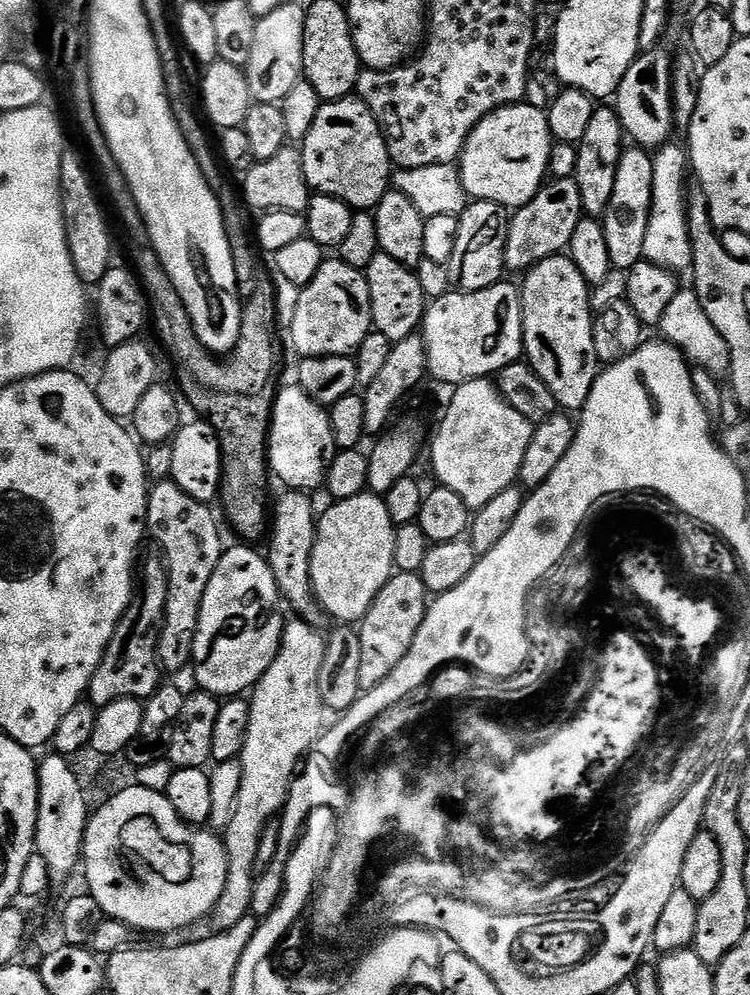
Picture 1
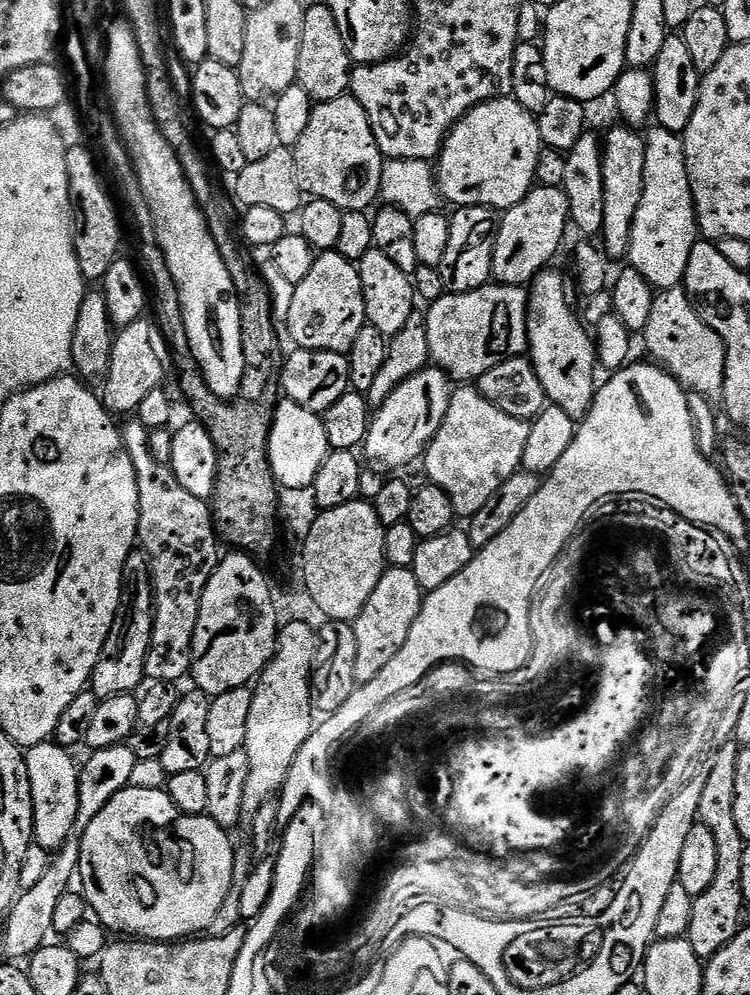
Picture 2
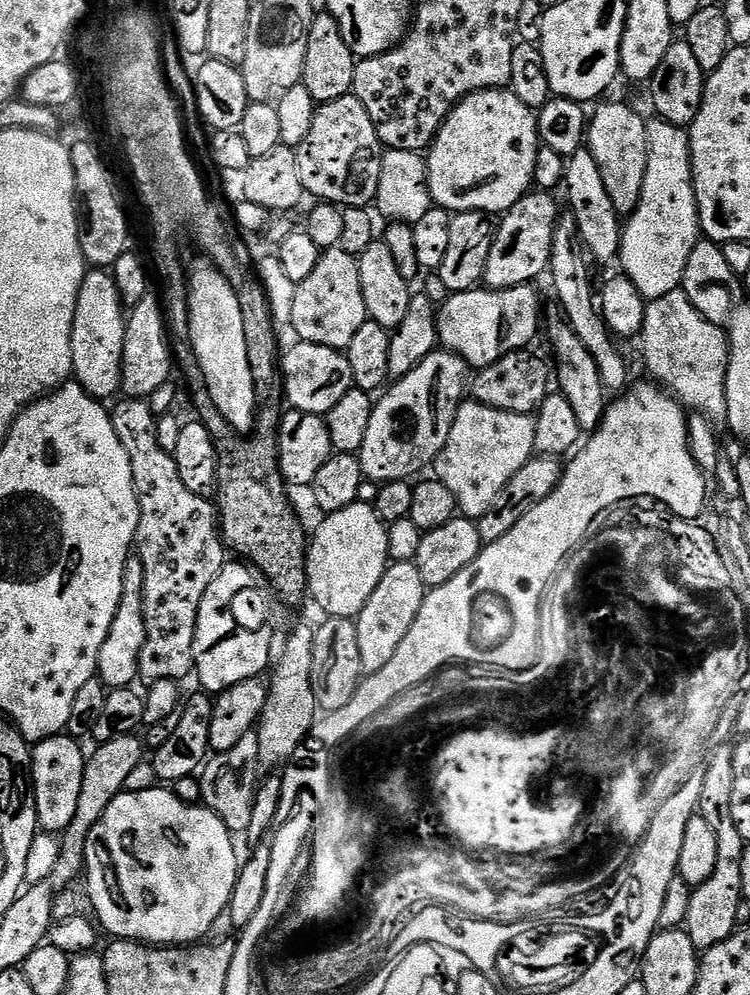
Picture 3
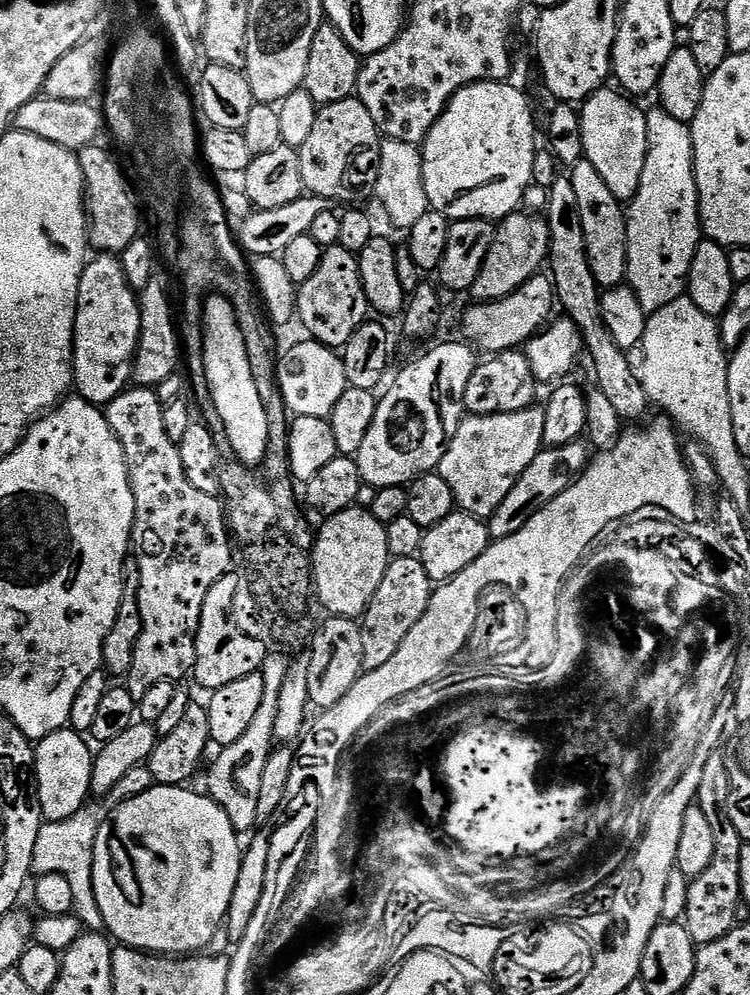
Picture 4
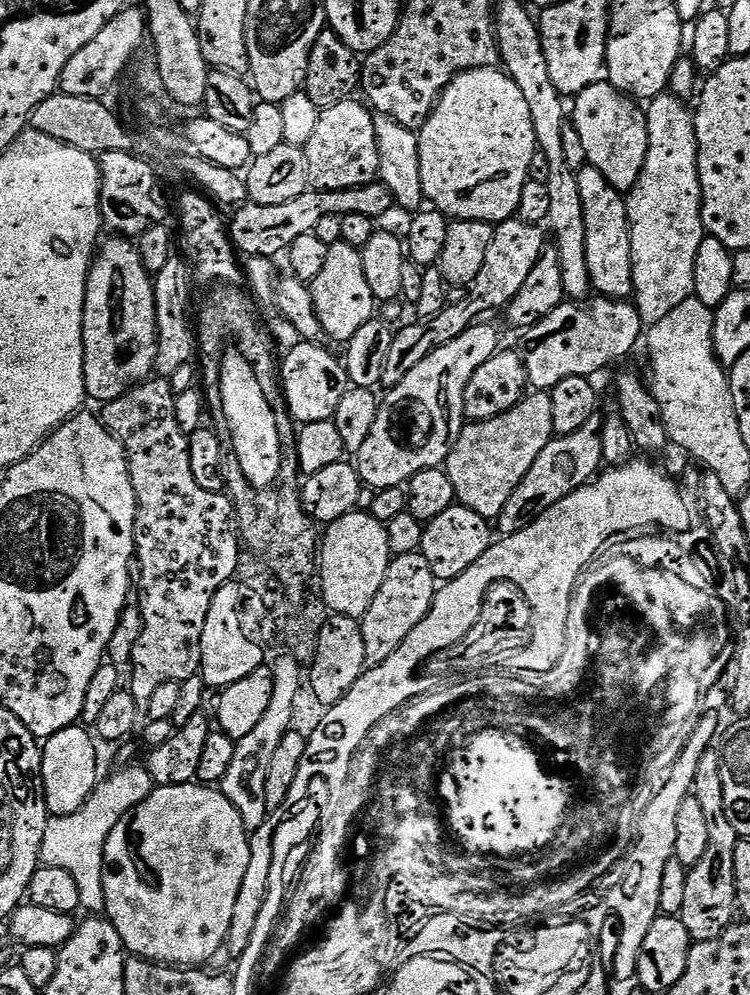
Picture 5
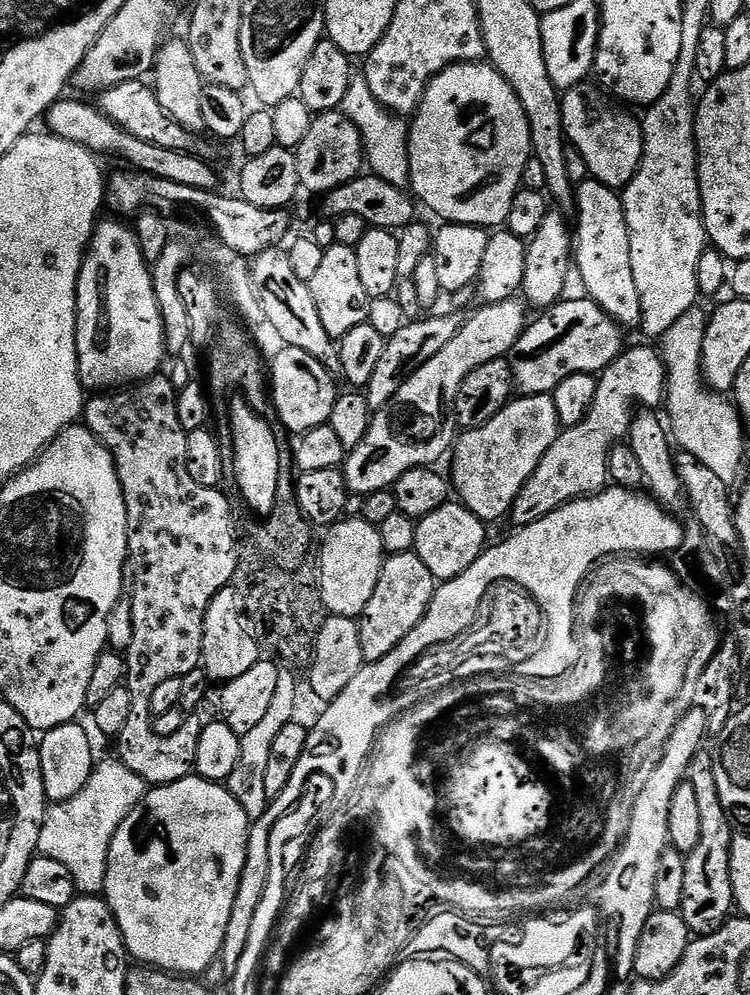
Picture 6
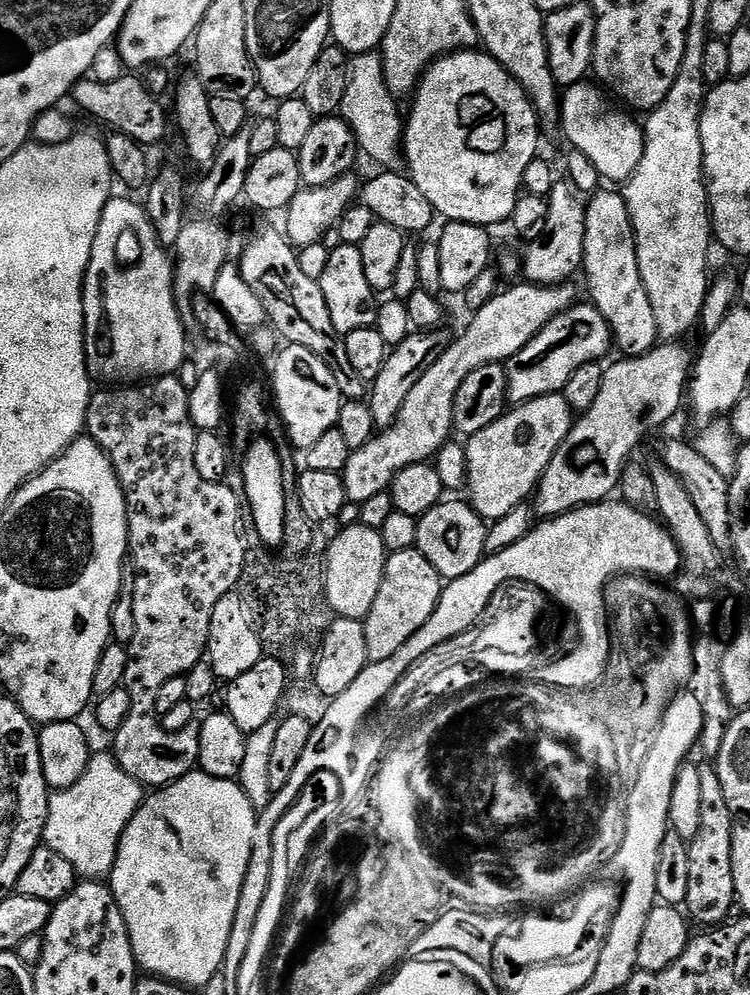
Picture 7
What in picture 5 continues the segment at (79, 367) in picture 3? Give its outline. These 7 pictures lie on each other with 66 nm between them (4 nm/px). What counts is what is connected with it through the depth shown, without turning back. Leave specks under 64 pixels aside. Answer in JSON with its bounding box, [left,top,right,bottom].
[82,239,155,402]

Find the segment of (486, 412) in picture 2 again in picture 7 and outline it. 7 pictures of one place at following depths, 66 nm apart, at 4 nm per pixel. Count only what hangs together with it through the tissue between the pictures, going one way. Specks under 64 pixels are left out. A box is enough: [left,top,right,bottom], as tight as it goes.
[466,392,574,522]

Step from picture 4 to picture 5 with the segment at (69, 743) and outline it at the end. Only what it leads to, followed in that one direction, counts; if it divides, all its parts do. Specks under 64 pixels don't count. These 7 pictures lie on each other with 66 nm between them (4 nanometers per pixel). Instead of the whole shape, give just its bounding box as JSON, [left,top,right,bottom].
[40,726,98,816]

